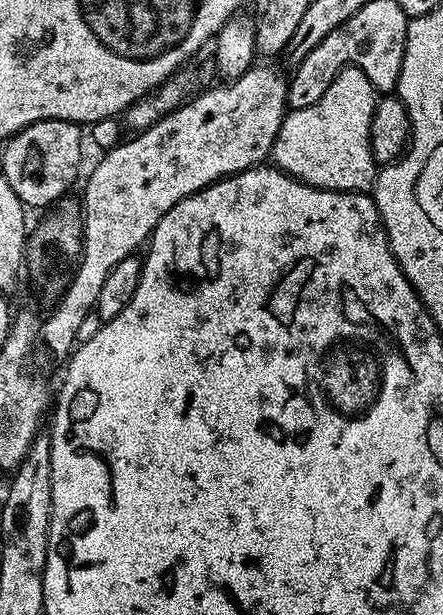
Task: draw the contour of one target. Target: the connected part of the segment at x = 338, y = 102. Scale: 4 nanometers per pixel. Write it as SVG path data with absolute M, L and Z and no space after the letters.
M353 65L341 68L322 98L311 106L286 113L273 143L271 158L274 165L312 188L331 189L333 192L370 191L379 171L370 146L372 116L378 101L377 89L361 70Z

